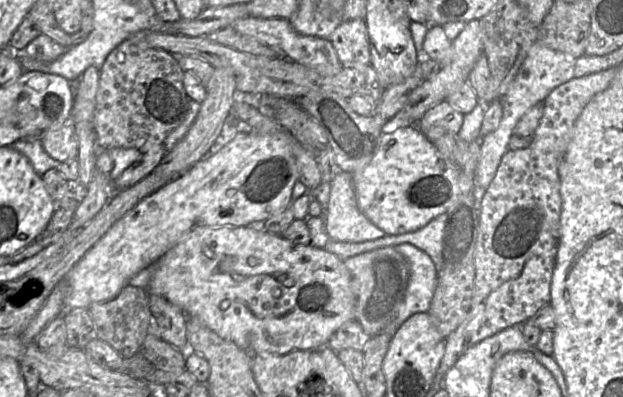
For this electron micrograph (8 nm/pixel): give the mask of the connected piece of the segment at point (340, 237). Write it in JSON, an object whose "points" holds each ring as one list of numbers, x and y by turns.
{"points":[[343,171,330,182,325,226,334,241,364,242,386,235,360,211,352,174]]}

